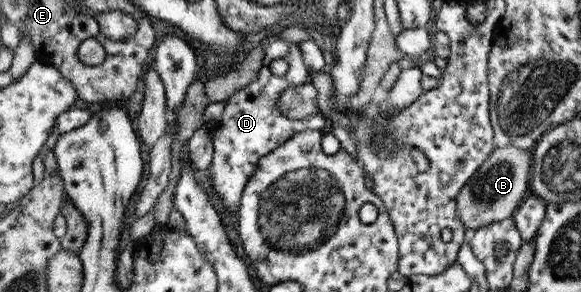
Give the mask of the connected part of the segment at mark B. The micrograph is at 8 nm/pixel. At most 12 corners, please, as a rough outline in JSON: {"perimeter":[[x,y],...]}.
{"perimeter":[[493,148],[456,199],[465,227],[511,218],[530,190],[531,149]]}

